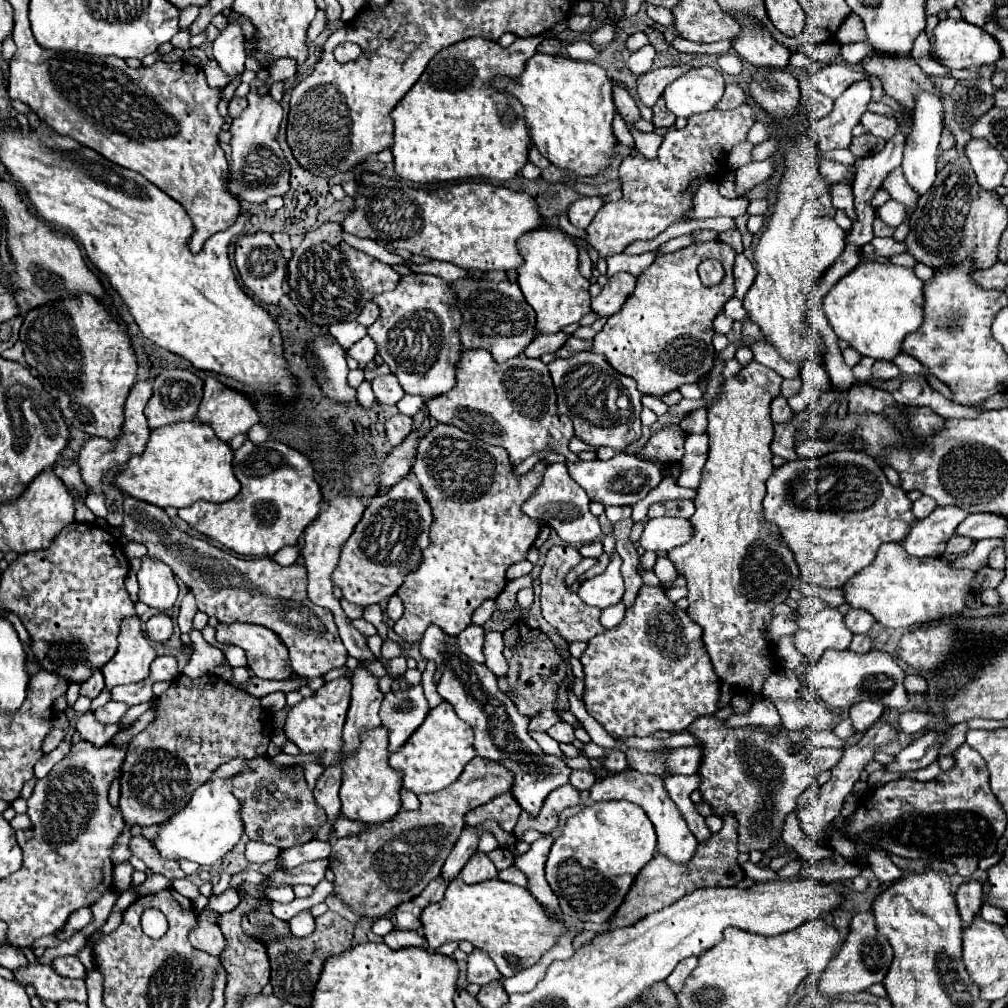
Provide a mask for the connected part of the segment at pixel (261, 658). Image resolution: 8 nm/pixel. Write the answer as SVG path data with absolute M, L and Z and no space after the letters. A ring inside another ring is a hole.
M219 624L217 628L217 642L223 644L233 644L233 646L241 646L247 654L249 654L249 668L257 668L257 676L259 678L267 678L267 680L275 680L271 678L271 670L269 668L287 668L289 664L289 652L287 646L281 644L279 636L275 636L275 632L271 632L269 628L263 626L255 626L255 624Z

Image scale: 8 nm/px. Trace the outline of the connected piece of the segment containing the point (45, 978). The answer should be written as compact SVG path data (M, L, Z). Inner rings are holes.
M29 964L25 968L15 970L15 980L21 982L23 986L33 984L37 994L45 1000L53 1000L53 1002L61 1002L61 1000L87 1002L85 980L63 978L51 966Z

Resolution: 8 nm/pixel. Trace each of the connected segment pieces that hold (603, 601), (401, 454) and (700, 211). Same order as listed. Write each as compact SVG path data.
M610 533L601 542L604 552L610 557L607 570L599 576L593 576L593 578L585 580L579 586L579 596L589 606L597 606L597 608L603 610L603 608L621 600L621 596L625 592L625 586L623 586L623 578L621 578L621 558L616 551L613 534Z
M417 412L413 418L415 418L413 432L405 438L403 444L393 448L387 456L387 460L383 462L383 468L381 468L381 474L379 474L379 490L391 488L393 484L397 484L403 476L407 476L411 472L413 456L415 456L415 450L417 450L417 440L421 436L421 422L423 422L425 414Z
M705 182L693 202L693 208L689 210L687 216L691 218L715 218L715 216L747 216L747 198L735 198L727 200L725 196L719 194L717 182Z

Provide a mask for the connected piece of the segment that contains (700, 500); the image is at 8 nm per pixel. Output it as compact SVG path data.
M753 360L741 368L735 378L721 384L723 396L707 410L709 458L701 470L703 478L695 496L697 510L689 518L693 524L693 538L667 552L677 574L687 580L687 614L703 628L703 642L719 680L731 684L733 688L739 686L747 694L761 694L767 676L781 670L779 658L775 656L775 646L765 634L773 620L773 608L787 600L789 590L799 580L799 568L791 550L785 546L779 530L761 516L765 482L773 474L773 454L769 448L773 440L773 420L769 404L779 394L781 382L783 378L777 372Z

